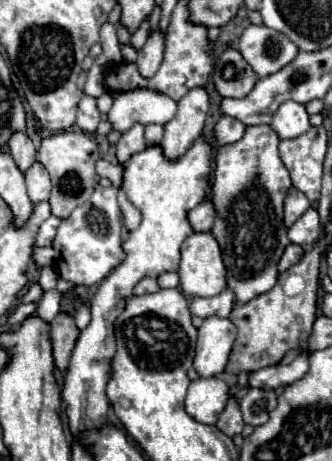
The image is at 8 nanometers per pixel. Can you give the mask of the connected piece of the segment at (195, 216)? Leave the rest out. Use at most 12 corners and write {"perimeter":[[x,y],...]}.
{"perimeter":[[201,202],[189,212],[193,232],[209,232],[215,220],[211,202]]}

